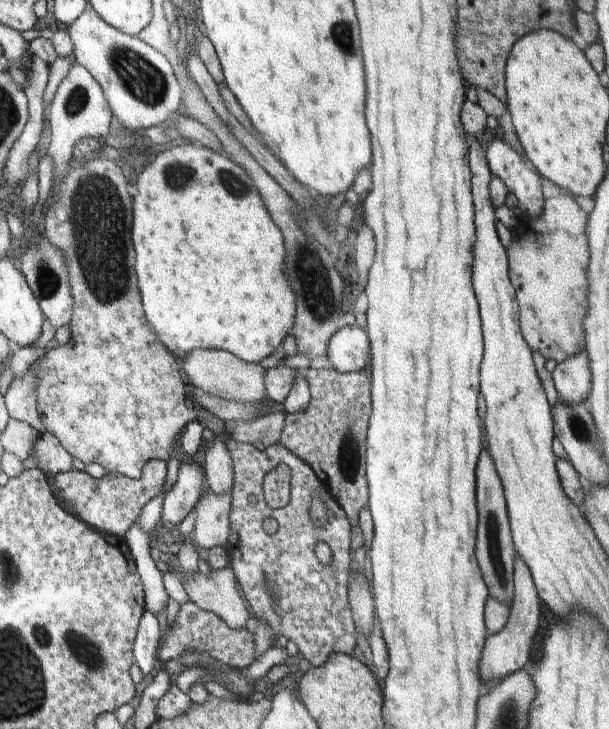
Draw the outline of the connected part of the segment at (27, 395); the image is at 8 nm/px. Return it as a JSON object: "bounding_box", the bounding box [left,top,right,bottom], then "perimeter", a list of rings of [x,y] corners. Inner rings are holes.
{"bounding_box":[5,368,45,436],"perimeter":[[[27,368],[23,376],[17,376],[11,380],[7,392],[5,392],[5,410],[9,418],[17,422],[29,424],[39,436],[45,432],[43,424],[39,422],[37,410],[35,410],[35,388],[33,388],[33,370]]]}

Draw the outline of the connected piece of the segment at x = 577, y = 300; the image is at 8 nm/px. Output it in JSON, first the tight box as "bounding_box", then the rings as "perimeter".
{"bounding_box":[507,194,589,364],"perimeter":[[[559,194],[555,200],[559,202],[559,222],[565,222],[563,228],[553,228],[553,232],[537,232],[533,224],[519,224],[511,232],[511,244],[507,246],[507,266],[509,266],[509,284],[515,292],[515,302],[519,306],[519,332],[523,342],[529,346],[531,352],[539,352],[545,360],[553,360],[555,364],[563,362],[565,358],[585,352],[585,334],[581,320],[585,318],[587,310],[587,266],[589,266],[589,246],[587,246],[587,216],[569,194]]]}

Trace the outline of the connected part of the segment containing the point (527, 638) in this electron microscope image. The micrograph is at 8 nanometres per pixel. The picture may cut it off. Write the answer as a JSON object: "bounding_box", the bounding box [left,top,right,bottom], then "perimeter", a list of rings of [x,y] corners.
{"bounding_box":[479,556,539,686],"perimeter":[[[519,556],[513,558],[513,604],[511,604],[511,614],[507,624],[493,636],[487,636],[485,646],[481,650],[479,656],[479,680],[481,686],[485,684],[497,684],[497,678],[505,678],[509,674],[515,674],[517,670],[527,668],[527,660],[529,660],[529,650],[531,650],[531,642],[535,638],[535,628],[539,624],[539,596],[535,592],[531,574],[527,570],[527,566],[523,564],[523,560]]]}

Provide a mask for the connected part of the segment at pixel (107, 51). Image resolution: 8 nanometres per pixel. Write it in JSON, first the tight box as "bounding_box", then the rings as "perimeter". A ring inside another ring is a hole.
{"bounding_box":[67,4,183,152],"perimeter":[[[89,4],[85,6],[83,14],[67,28],[67,36],[73,44],[75,64],[97,82],[111,118],[123,126],[117,130],[117,134],[101,140],[105,146],[125,152],[131,148],[131,144],[141,140],[143,130],[163,126],[169,114],[175,110],[181,112],[183,94],[169,62],[137,38],[125,36],[119,30],[107,26],[101,18],[97,18]]]}

